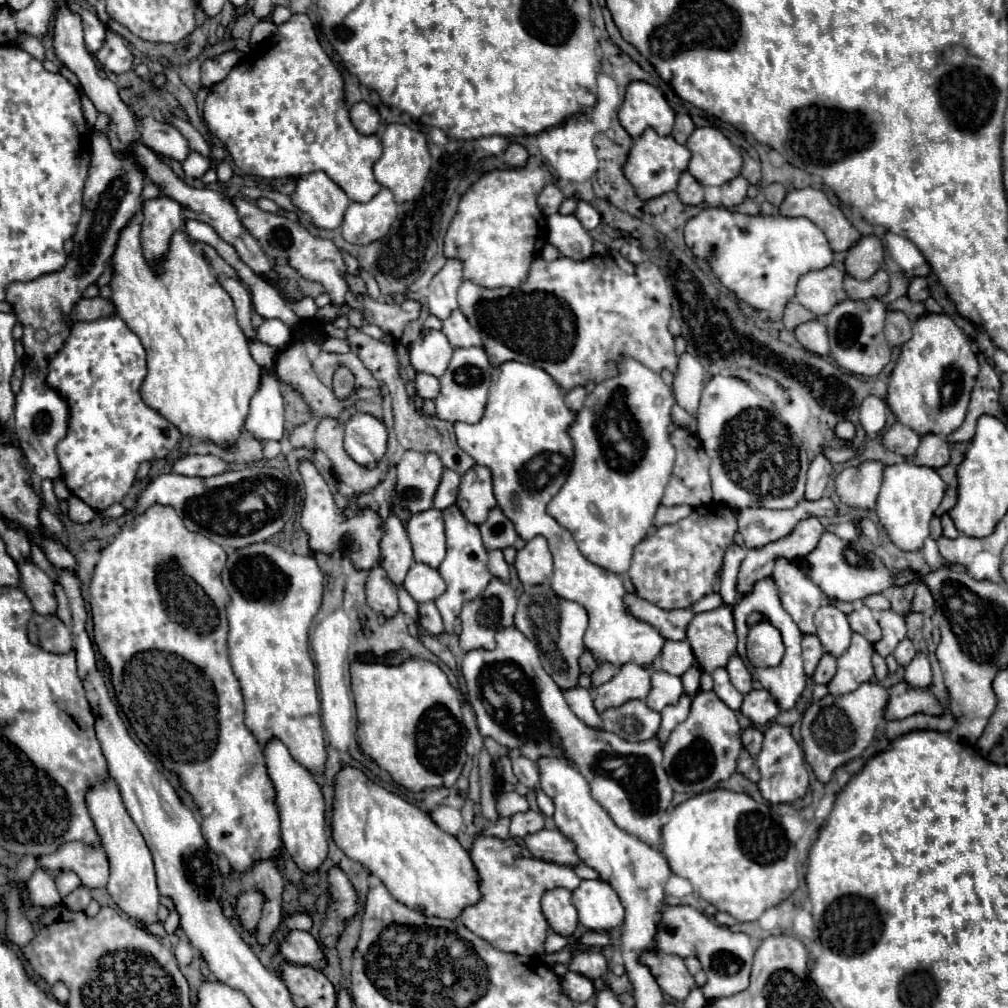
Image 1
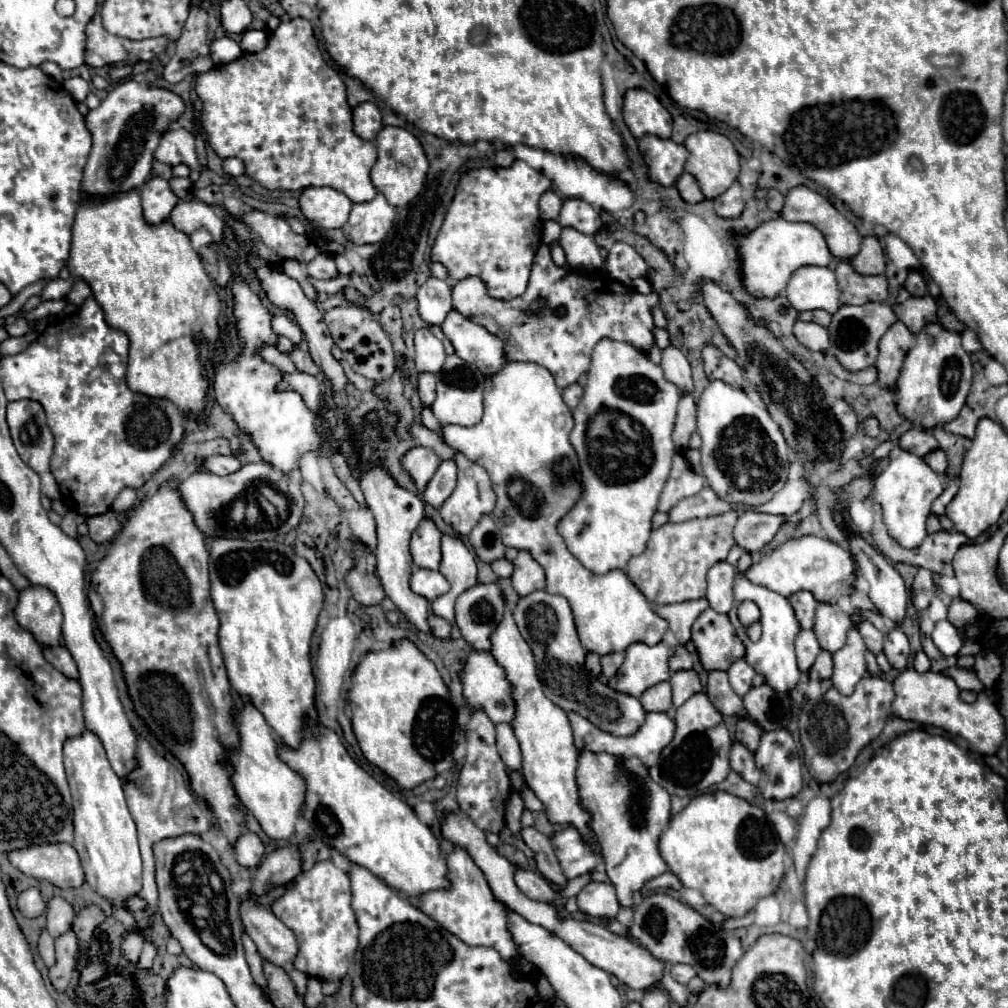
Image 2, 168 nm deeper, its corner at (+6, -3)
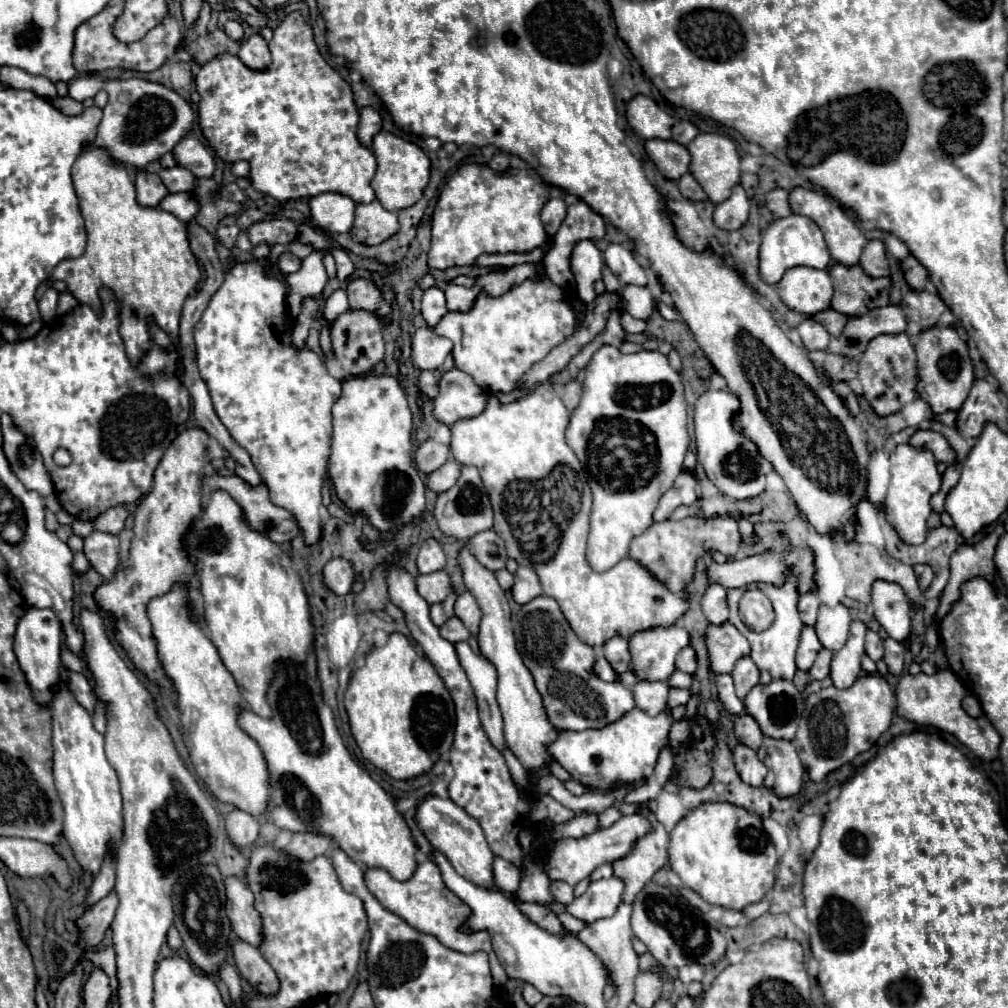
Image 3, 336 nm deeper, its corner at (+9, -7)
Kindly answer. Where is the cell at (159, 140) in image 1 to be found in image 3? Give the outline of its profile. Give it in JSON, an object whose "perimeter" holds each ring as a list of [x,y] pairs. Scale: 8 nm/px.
{"perimeter":[[[184,137],[176,149],[172,149],[172,155],[176,157],[176,163],[192,171],[196,177],[212,177],[214,173],[214,159],[210,151],[192,137]]]}

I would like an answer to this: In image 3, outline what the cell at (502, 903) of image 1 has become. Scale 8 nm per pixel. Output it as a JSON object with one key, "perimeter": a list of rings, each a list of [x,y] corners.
{"perimeter":[[[424,861],[418,863],[416,873],[412,875],[412,879],[408,881],[396,881],[392,879],[384,869],[368,869],[366,871],[366,883],[368,889],[374,893],[374,897],[388,907],[388,911],[396,913],[398,917],[402,917],[408,925],[412,925],[414,929],[422,931],[422,933],[430,933],[434,937],[438,937],[438,941],[454,951],[460,953],[474,953],[474,951],[484,951],[490,955],[490,967],[492,967],[492,975],[494,975],[494,983],[504,985],[508,981],[508,975],[504,973],[504,967],[500,965],[496,953],[492,953],[492,943],[488,937],[488,931],[476,931],[476,933],[466,933],[460,931],[462,925],[468,919],[468,905],[464,905],[464,901],[460,901],[460,897],[456,897],[442,881],[440,877],[440,867],[434,861]]]}

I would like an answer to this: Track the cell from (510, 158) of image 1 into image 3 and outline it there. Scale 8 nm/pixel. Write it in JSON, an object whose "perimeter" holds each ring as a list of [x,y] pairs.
{"perimeter":[[[496,153],[490,161],[488,161],[488,167],[494,169],[494,171],[506,171],[510,165],[508,165],[508,155],[506,153]]]}

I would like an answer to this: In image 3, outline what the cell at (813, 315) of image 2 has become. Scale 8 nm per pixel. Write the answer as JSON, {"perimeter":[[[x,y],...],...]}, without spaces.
{"perimeter":[[[826,309],[826,311],[820,311],[820,313],[812,315],[812,319],[814,319],[814,321],[820,321],[820,325],[824,325],[824,329],[828,329],[830,335],[838,337],[840,331],[844,329],[848,317],[842,315],[842,313],[836,313],[834,309]]]}

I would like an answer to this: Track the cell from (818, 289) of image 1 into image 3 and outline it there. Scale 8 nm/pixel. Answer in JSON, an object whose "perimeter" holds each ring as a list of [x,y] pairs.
{"perimeter":[[[792,267],[776,285],[780,299],[796,313],[814,315],[832,303],[834,287],[828,271],[812,267]]]}

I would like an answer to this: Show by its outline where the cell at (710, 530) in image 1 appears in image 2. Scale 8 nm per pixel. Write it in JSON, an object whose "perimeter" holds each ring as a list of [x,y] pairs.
{"perimeter":[[[723,513],[707,519],[689,519],[683,523],[665,523],[651,531],[647,549],[631,557],[625,571],[641,589],[641,593],[657,603],[681,603],[705,597],[705,575],[709,567],[723,561],[729,549],[735,545],[733,527],[739,513]]]}

